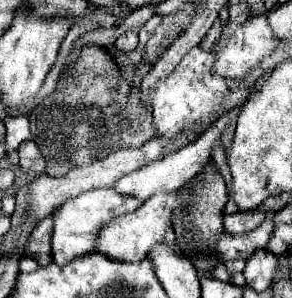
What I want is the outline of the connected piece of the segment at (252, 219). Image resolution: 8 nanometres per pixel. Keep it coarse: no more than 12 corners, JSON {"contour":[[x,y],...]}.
{"contour":[[263,210],[225,216],[225,232],[245,234],[265,220]]}

